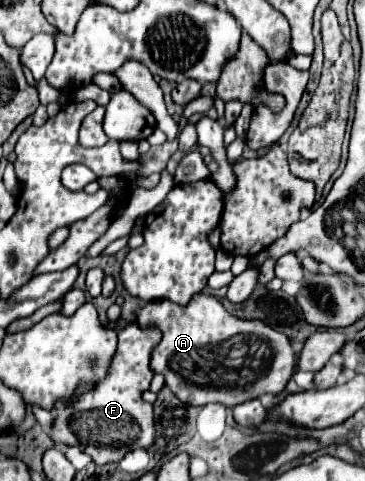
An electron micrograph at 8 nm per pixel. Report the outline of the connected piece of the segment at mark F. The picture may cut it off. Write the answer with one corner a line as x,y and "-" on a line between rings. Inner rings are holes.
137,322
119,330
119,346
111,358
107,376
101,378
93,390
83,392
77,398
57,400
53,404
55,420
51,426
51,440
55,444
77,446
89,454
95,464
117,464
123,456
135,448
149,448
155,444
155,420
153,404
141,396
149,390
153,370
149,366
153,348
161,342
161,330
157,326
141,328

